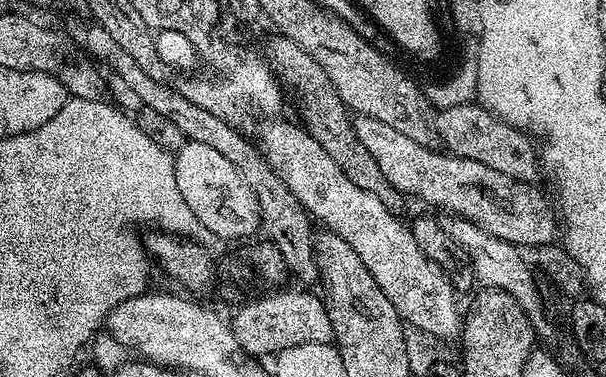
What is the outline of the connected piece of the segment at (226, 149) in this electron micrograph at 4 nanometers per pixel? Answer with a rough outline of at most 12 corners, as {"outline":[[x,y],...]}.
{"outline":[[95,21],[71,37],[244,177],[287,272],[317,284],[312,216],[257,142],[148,77]]}

